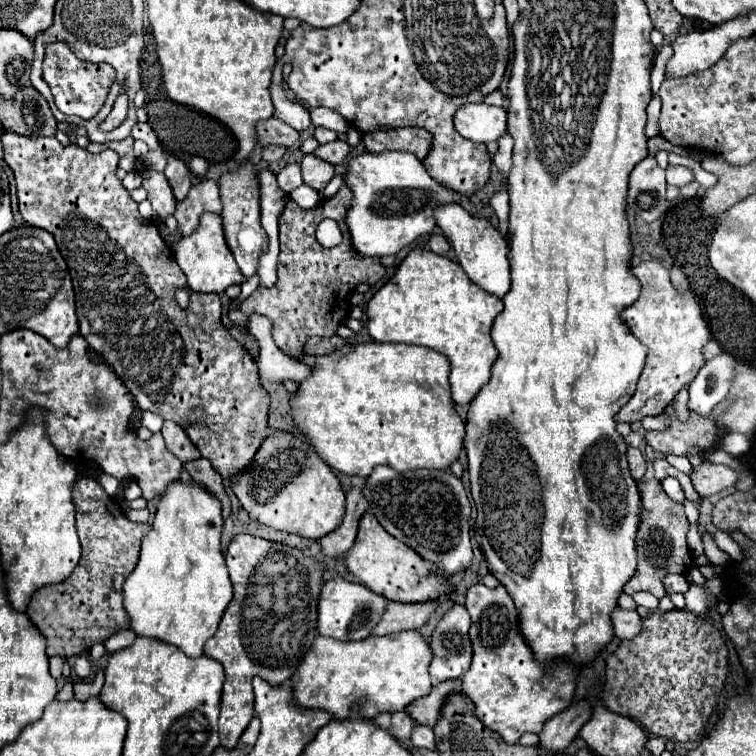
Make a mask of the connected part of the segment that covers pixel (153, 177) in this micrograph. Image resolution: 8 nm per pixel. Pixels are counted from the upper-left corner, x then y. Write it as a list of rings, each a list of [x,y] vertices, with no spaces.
[[[147,169],[143,173],[143,189],[147,191],[147,199],[151,201],[159,219],[165,219],[167,215],[171,215],[175,211],[177,201],[173,197],[173,191],[163,173]]]

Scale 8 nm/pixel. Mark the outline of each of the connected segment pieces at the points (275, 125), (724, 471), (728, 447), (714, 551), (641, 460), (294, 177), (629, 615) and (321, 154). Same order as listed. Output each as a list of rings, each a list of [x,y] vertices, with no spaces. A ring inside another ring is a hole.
[[[271,117],[267,121],[259,121],[257,129],[257,143],[259,145],[269,145],[269,143],[275,143],[275,145],[283,145],[283,147],[291,147],[299,141],[299,131],[291,129],[289,125],[281,123],[279,119]]]
[[[703,461],[699,467],[691,469],[691,483],[693,489],[699,493],[701,499],[711,497],[723,489],[731,489],[737,483],[737,471],[725,467],[725,465],[715,465],[709,461]]]
[[[729,433],[729,435],[721,437],[719,447],[721,447],[723,451],[735,455],[735,457],[741,457],[741,455],[745,455],[745,453],[751,449],[751,443],[749,443],[749,439],[747,439],[745,435],[741,435],[741,433]]]
[[[705,532],[701,533],[701,538],[704,545],[705,554],[709,561],[718,566],[726,565],[730,561],[730,557],[725,552],[722,552],[714,543],[712,536]]]
[[[629,447],[627,449],[627,459],[629,459],[629,469],[631,469],[633,479],[641,481],[643,475],[645,475],[645,457],[643,457],[643,453],[635,447]]]
[[[293,163],[293,165],[285,165],[285,167],[277,173],[277,185],[279,185],[285,193],[291,193],[291,191],[297,189],[299,185],[303,185],[299,165],[297,165],[297,163]]]
[[[617,607],[611,615],[613,619],[613,627],[615,627],[615,635],[619,639],[631,639],[639,635],[641,629],[641,617],[637,611],[625,611],[621,607]]]
[[[341,139],[331,141],[331,143],[325,143],[325,145],[319,145],[319,147],[313,151],[315,157],[319,157],[319,159],[331,163],[331,165],[341,163],[345,157],[349,157],[349,153],[351,153],[351,147],[349,147],[345,141],[341,141]]]

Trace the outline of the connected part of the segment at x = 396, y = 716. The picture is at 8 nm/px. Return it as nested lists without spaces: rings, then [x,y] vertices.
[[[399,711],[399,713],[393,713],[391,715],[391,729],[389,731],[401,743],[407,743],[409,741],[413,727],[415,727],[415,721],[405,711]]]

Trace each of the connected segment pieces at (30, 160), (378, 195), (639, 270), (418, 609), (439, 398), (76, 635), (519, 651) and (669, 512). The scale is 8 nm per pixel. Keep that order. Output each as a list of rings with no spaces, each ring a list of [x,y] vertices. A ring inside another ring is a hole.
[[[11,131],[3,133],[1,143],[3,143],[3,149],[5,149],[5,163],[11,167],[13,175],[15,175],[19,213],[23,215],[25,223],[29,223],[33,227],[41,227],[41,229],[45,229],[45,231],[49,231],[49,233],[55,235],[57,247],[59,247],[63,259],[69,265],[69,273],[73,277],[73,287],[75,287],[75,303],[77,303],[77,319],[79,319],[79,333],[81,333],[81,337],[91,345],[91,349],[95,353],[99,353],[103,357],[103,361],[107,365],[111,365],[111,369],[115,369],[115,375],[127,385],[127,389],[135,397],[137,405],[143,411],[159,413],[163,419],[169,419],[169,421],[177,423],[187,433],[187,437],[195,443],[195,447],[201,451],[201,457],[209,459],[211,465],[213,465],[213,469],[223,479],[233,479],[239,473],[243,473],[253,463],[253,457],[255,457],[261,441],[269,435],[269,431],[267,431],[269,429],[269,425],[267,425],[267,419],[269,419],[269,393],[263,389],[263,385],[259,381],[255,359],[221,325],[221,301],[219,301],[219,295],[215,295],[215,293],[211,293],[211,295],[197,293],[197,311],[183,311],[177,305],[177,301],[175,301],[175,289],[177,287],[187,287],[187,279],[185,279],[183,271],[179,269],[179,265],[175,263],[171,249],[161,239],[161,235],[157,231],[157,225],[153,221],[145,221],[139,215],[137,203],[129,197],[129,191],[117,179],[117,175],[115,175],[117,155],[111,149],[107,149],[107,151],[103,151],[99,155],[91,155],[83,147],[63,147],[55,137],[29,139],[29,137],[17,137]]]
[[[403,151],[361,153],[357,157],[351,157],[347,163],[345,185],[353,191],[353,199],[347,209],[345,223],[351,233],[351,245],[353,249],[357,249],[355,253],[359,257],[377,257],[377,255],[385,257],[385,255],[399,253],[411,241],[435,229],[435,219],[433,219],[435,207],[443,203],[453,203],[457,197],[457,193],[451,193],[451,189],[431,179],[429,173],[423,169],[423,163],[417,157],[413,157],[411,153],[403,153]]]
[[[659,261],[639,263],[637,267],[633,267],[633,275],[641,283],[641,295],[621,313],[621,319],[629,327],[629,331],[649,349],[649,353],[635,395],[615,415],[615,421],[623,421],[629,425],[641,421],[647,415],[663,413],[667,403],[671,403],[673,397],[695,379],[695,375],[703,367],[701,349],[711,337],[697,297],[693,293],[681,295],[671,285],[669,271]]]
[[[389,601],[379,625],[375,625],[371,635],[391,635],[407,629],[419,629],[421,625],[425,625],[427,617],[435,611],[435,607],[437,607],[437,601],[431,601],[431,603]]]
[[[361,343],[361,345],[345,345],[339,351],[333,351],[329,355],[317,357],[311,375],[299,383],[299,389],[291,397],[291,417],[293,423],[299,427],[299,431],[307,437],[311,447],[317,451],[317,455],[335,471],[345,473],[345,475],[359,475],[367,477],[373,467],[377,465],[389,465],[395,471],[409,471],[409,469],[447,469],[455,459],[459,459],[459,453],[463,449],[463,437],[465,437],[465,423],[457,415],[451,393],[449,393],[449,361],[445,355],[429,349],[429,347],[419,347],[419,345],[405,345],[405,343]]]
[[[81,477],[73,485],[75,527],[81,541],[81,561],[67,581],[47,585],[33,595],[27,617],[47,641],[47,657],[75,657],[87,653],[95,643],[105,643],[111,635],[129,627],[123,611],[123,595],[113,591],[113,575],[129,575],[139,557],[141,539],[151,529],[149,523],[131,523],[95,479]]]
[[[483,583],[471,585],[465,607],[471,615],[469,637],[473,661],[469,671],[461,677],[461,693],[473,703],[475,717],[491,731],[499,733],[507,743],[517,743],[527,731],[539,733],[547,719],[569,707],[577,669],[563,661],[551,663],[551,669],[545,669],[543,663],[535,663],[529,645],[519,633],[519,615],[513,599],[503,585],[495,589],[489,589]]]
[[[651,479],[647,483],[639,483],[639,493],[643,501],[643,511],[641,511],[641,525],[637,531],[637,555],[639,555],[639,567],[635,577],[625,585],[625,593],[633,595],[637,591],[649,591],[655,597],[663,597],[665,589],[661,579],[667,573],[685,573],[693,565],[693,555],[687,547],[687,531],[689,531],[689,521],[685,517],[683,505],[671,501],[665,493],[663,487],[657,479]]]

